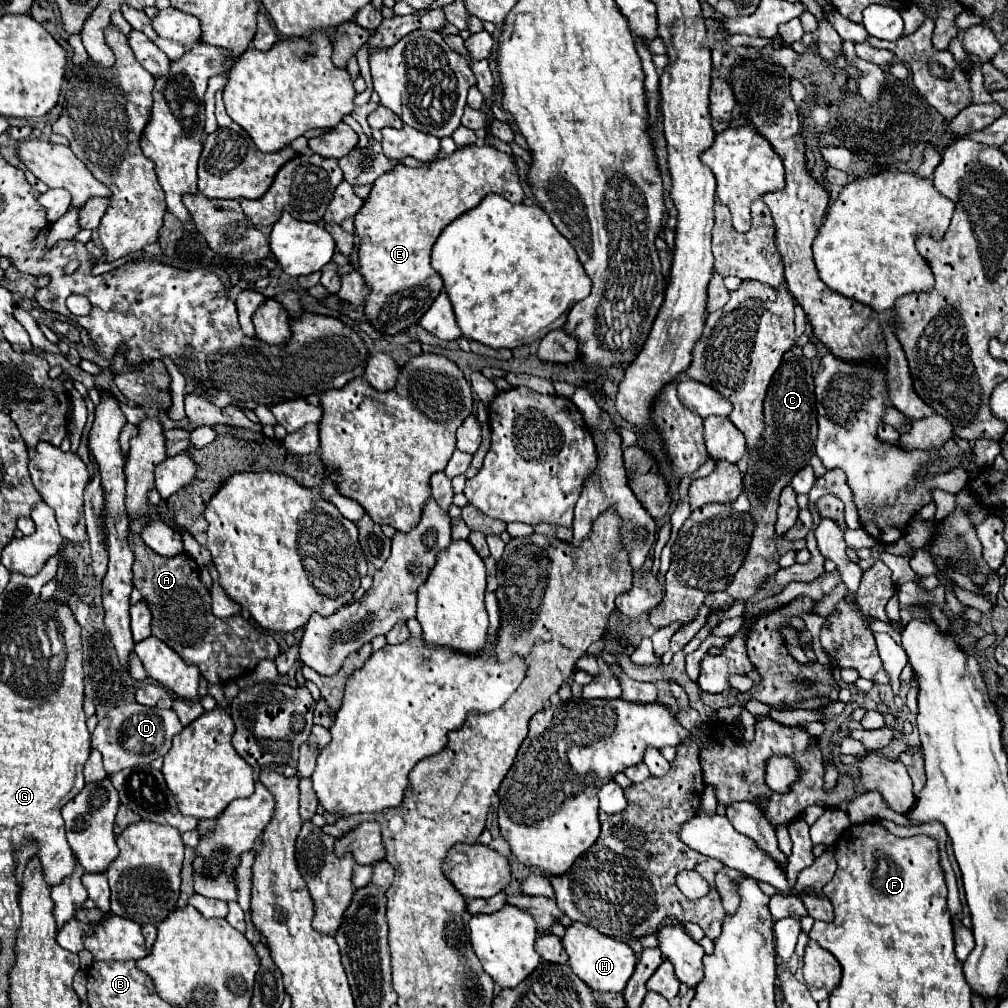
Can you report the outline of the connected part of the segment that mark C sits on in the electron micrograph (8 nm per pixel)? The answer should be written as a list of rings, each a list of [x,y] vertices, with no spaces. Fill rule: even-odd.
[[[799,347],[789,349],[783,355],[783,361],[779,365],[779,371],[773,375],[771,385],[763,403],[765,411],[765,431],[763,431],[763,447],[749,449],[741,469],[743,469],[743,487],[745,495],[751,503],[749,515],[755,521],[753,539],[749,543],[749,551],[745,557],[745,563],[739,567],[739,571],[733,577],[733,583],[719,593],[709,593],[705,597],[705,605],[709,609],[715,609],[729,601],[745,599],[749,601],[759,587],[759,581],[765,577],[773,577],[779,571],[779,557],[787,551],[799,551],[806,548],[806,540],[787,541],[783,537],[775,535],[775,519],[777,519],[777,507],[779,507],[779,495],[783,487],[787,487],[793,479],[793,475],[809,465],[811,455],[815,455],[815,439],[817,439],[817,411],[815,411],[815,393],[813,393],[813,371],[811,367],[803,367],[801,363],[807,359],[801,355]]]

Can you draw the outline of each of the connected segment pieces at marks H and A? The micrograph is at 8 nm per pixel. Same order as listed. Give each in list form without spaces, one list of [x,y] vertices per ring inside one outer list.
[[[571,923],[569,927],[565,927],[565,935],[561,937],[561,945],[569,955],[571,969],[581,977],[581,981],[585,981],[595,991],[621,993],[627,985],[627,979],[635,971],[637,957],[635,957],[633,949],[627,943],[609,939],[607,935],[599,933],[597,929],[593,929],[589,925]]]
[[[131,533],[131,543],[135,553],[133,587],[139,589],[145,603],[149,603],[153,615],[151,635],[177,651],[187,663],[199,665],[201,675],[209,683],[227,683],[253,671],[261,659],[275,659],[279,655],[277,641],[241,615],[219,619],[211,613],[211,595],[199,581],[199,567],[193,557],[183,551],[181,555],[165,559],[149,551],[137,533]]]

